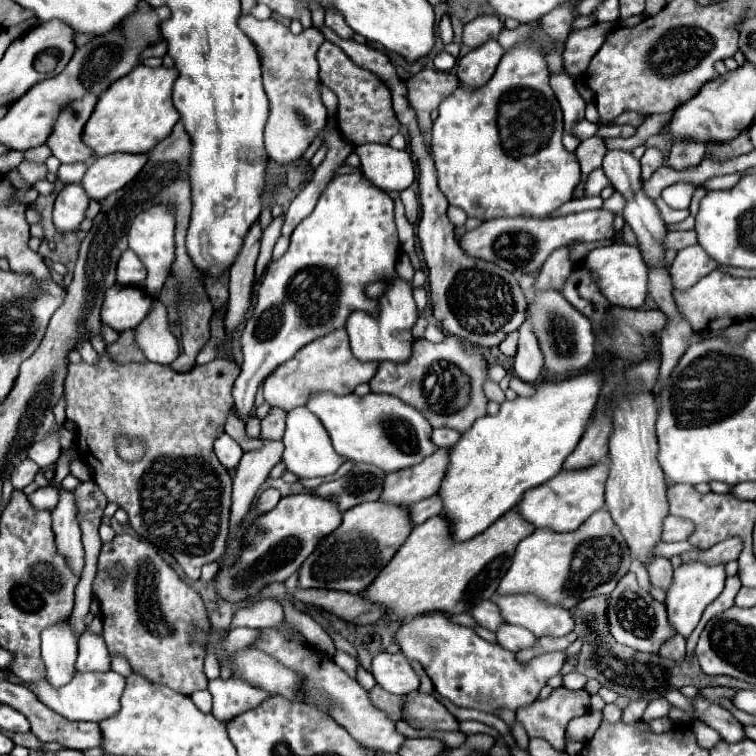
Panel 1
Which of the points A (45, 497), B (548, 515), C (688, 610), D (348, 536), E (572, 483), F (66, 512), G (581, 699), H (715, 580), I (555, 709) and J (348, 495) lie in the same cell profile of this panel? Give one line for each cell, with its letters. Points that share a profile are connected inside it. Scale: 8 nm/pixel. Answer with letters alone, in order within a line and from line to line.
A
B E
C H
D
F
G I
J

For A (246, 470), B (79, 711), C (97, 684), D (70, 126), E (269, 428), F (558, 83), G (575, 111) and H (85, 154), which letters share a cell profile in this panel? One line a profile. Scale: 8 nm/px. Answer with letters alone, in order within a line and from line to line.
A
B C
D H
E
F G

